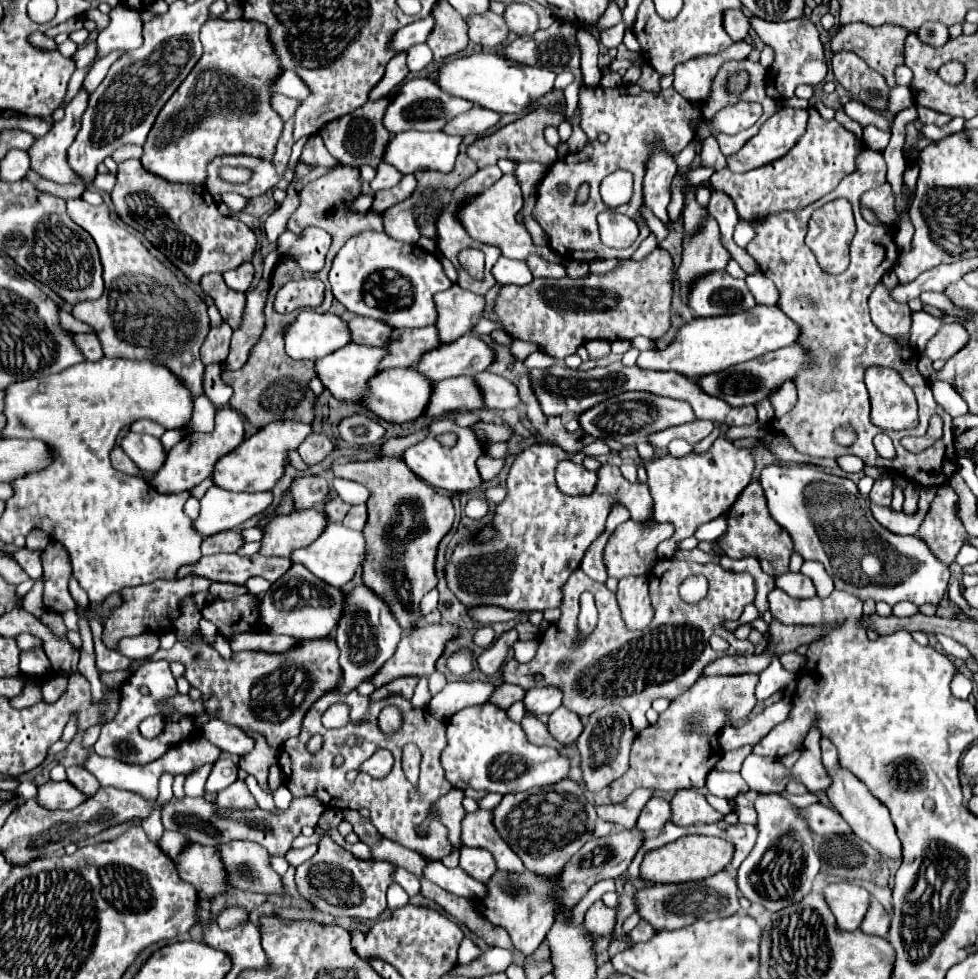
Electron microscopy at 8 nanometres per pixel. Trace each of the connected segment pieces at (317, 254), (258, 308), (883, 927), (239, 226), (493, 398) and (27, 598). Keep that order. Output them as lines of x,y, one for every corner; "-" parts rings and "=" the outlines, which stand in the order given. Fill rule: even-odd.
308,228
302,236
286,229
278,238
278,250
282,254
292,254
304,272
318,272
324,266
330,242
332,238
320,228
=
260,280
256,288
246,292
248,304
246,304
246,316
244,322
240,326
240,330
234,332
232,336
232,344
230,344
230,354
224,362
226,370
238,370
240,366
244,366
244,362
248,360
250,348
258,342
262,330
264,330
264,300
268,294
268,282
=
872,900
860,930
866,932
866,934
874,934
874,936
886,936
890,922
892,922
890,912
878,900
=
126,160
118,166
112,202
118,216
142,232
194,284
198,284
204,274
228,272
254,258
258,242
254,230
236,218
222,216
206,186
164,182
156,178
156,174
148,174
140,160
=
482,372
476,376
476,384
482,390
484,402
488,408
496,408
496,410
508,410
508,408
518,408
522,406
522,400
518,396
518,388
496,374
490,372
=
43,576
37,579
32,589
23,596
22,607
40,618
46,611
43,605

